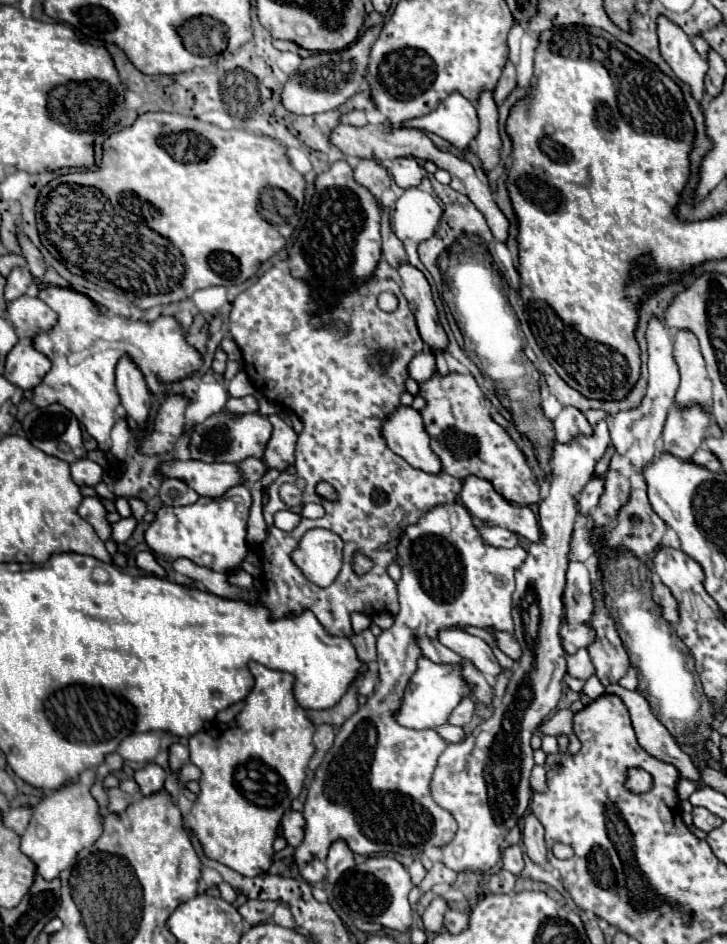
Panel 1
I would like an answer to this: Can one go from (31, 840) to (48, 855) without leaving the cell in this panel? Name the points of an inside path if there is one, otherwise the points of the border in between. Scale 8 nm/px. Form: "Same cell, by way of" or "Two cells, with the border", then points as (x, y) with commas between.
Same cell, by way of (38, 847)

